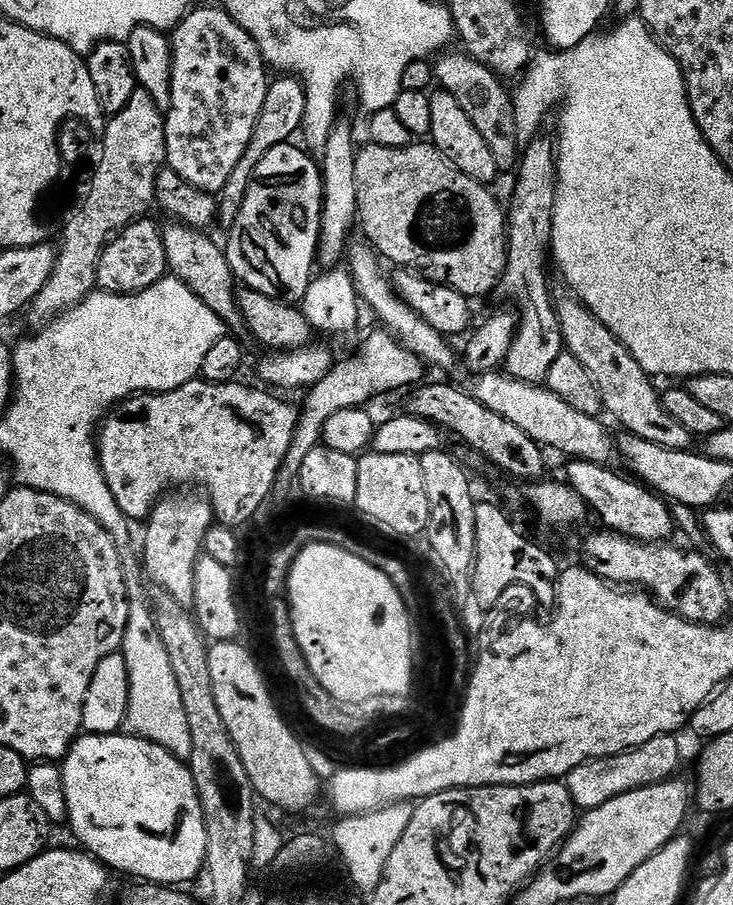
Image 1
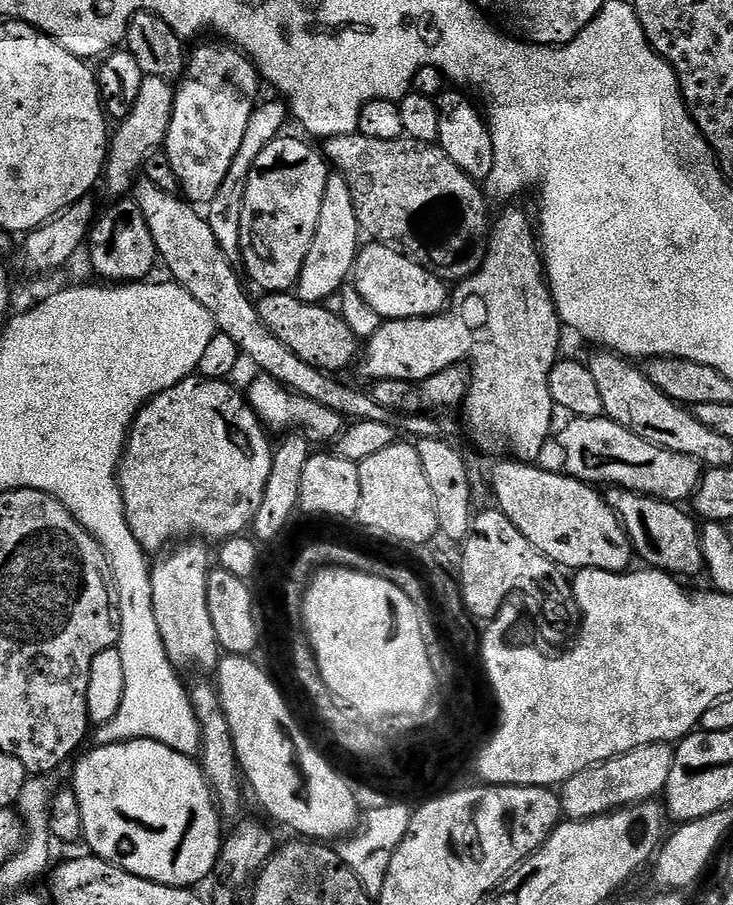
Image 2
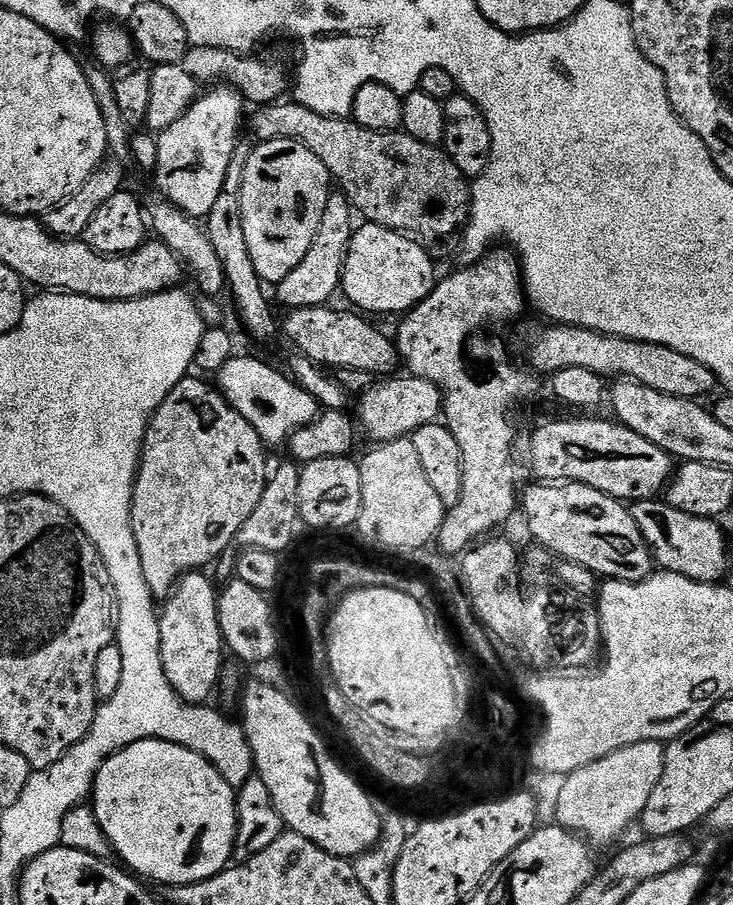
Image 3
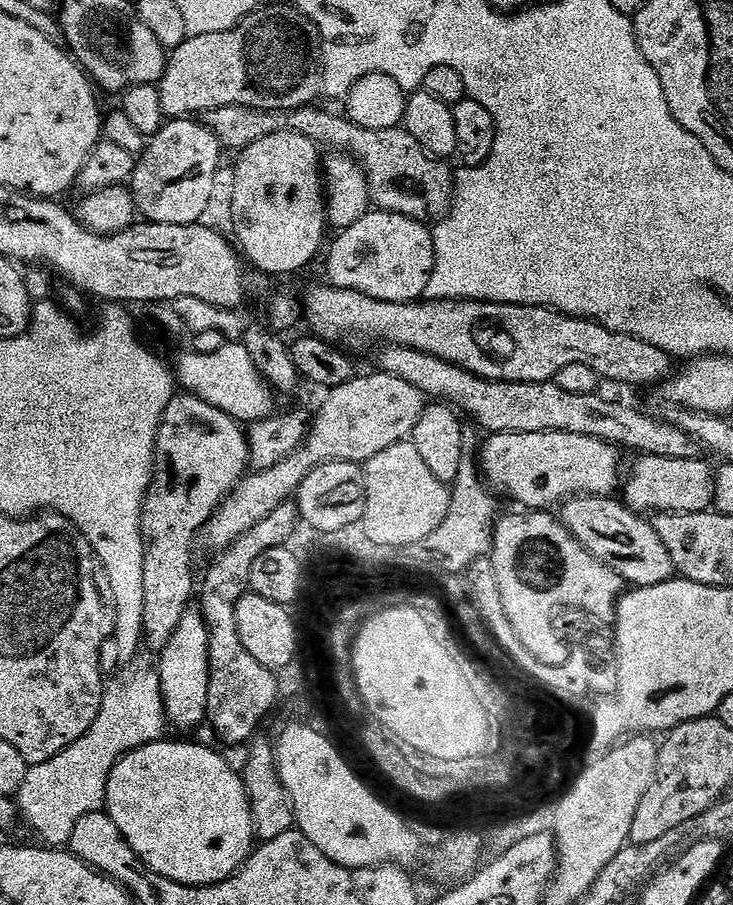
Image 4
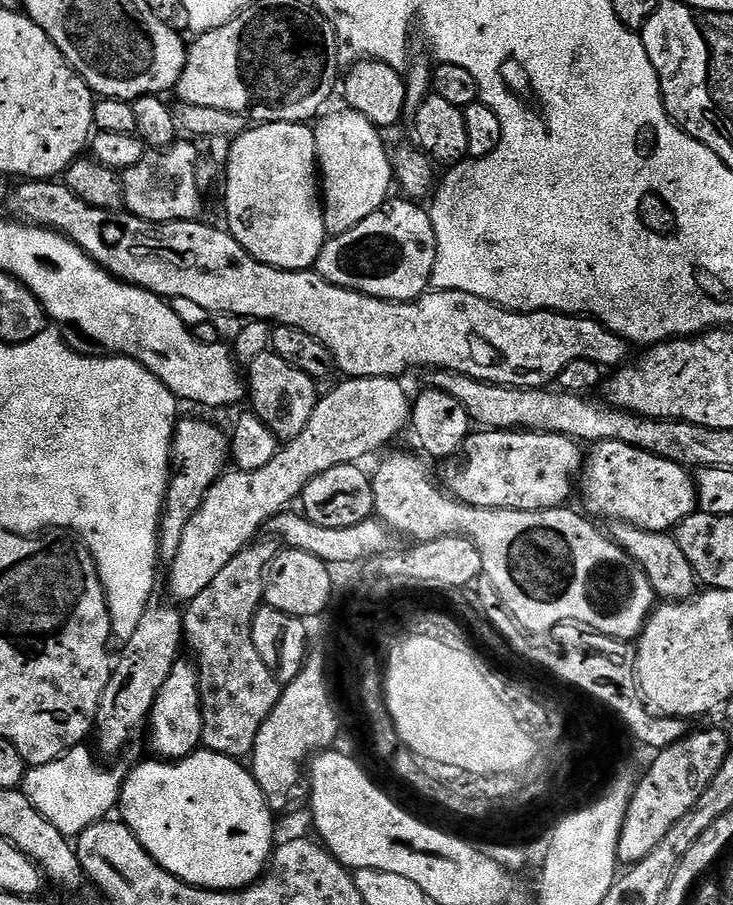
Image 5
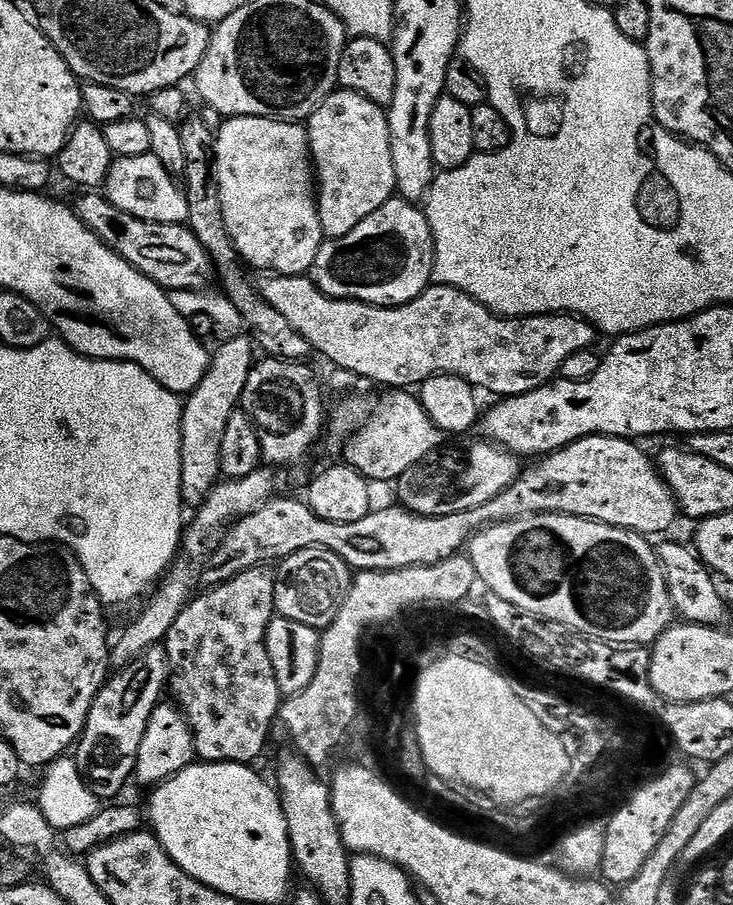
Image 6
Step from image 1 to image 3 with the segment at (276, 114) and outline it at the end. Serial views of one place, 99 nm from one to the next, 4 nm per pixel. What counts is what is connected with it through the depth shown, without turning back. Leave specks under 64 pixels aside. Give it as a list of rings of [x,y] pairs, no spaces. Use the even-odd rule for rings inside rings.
[[[245,142],[237,143],[236,149],[234,150],[234,154],[230,158],[230,166],[226,170],[226,182],[222,186],[222,194],[218,194],[218,198],[214,201],[214,207],[210,209],[210,214],[206,218],[206,231],[208,237],[210,238],[210,243],[214,246],[214,251],[218,254],[218,259],[222,261],[222,270],[224,271],[224,282],[227,288],[227,291],[230,293],[232,291],[232,300],[236,303],[236,312],[240,315],[240,320],[244,323],[244,328],[249,332],[250,335],[253,336],[256,340],[268,340],[271,338],[275,332],[278,332],[278,316],[276,320],[276,316],[272,313],[272,304],[273,301],[270,299],[268,301],[268,296],[264,291],[266,291],[266,285],[263,280],[260,279],[260,275],[258,274],[258,270],[254,270],[254,262],[250,262],[250,250],[246,250],[246,230],[242,230],[242,202],[240,201],[240,191],[242,190],[242,178],[244,177],[244,171],[246,170],[246,162],[250,158],[250,154],[252,153],[253,145],[251,143],[244,144]]]

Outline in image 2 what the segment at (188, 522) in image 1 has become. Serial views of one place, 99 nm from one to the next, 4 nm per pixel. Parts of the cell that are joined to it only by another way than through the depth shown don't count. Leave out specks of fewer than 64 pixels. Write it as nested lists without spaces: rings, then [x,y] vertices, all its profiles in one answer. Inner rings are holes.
[[[192,542],[176,546],[181,548],[173,547],[163,557],[165,560],[151,569],[154,618],[158,622],[158,634],[162,634],[166,654],[173,664],[212,670],[222,659],[222,649],[214,634],[214,621],[210,619],[210,602],[206,602],[210,571],[208,552],[200,544],[188,543]]]

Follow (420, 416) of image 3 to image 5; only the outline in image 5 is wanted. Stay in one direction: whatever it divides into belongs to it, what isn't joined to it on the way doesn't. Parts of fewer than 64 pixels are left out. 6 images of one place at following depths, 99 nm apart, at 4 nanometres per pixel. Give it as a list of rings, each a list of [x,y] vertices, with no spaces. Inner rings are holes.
[[[387,376],[341,381],[337,388],[317,399],[306,430],[287,441],[262,470],[228,470],[210,486],[202,506],[186,522],[182,546],[178,546],[178,554],[170,562],[168,592],[173,601],[198,598],[226,567],[226,562],[261,535],[263,524],[271,525],[275,516],[303,497],[304,488],[315,476],[334,470],[334,466],[360,462],[363,456],[386,447],[403,428],[409,427],[412,400],[399,379]]]

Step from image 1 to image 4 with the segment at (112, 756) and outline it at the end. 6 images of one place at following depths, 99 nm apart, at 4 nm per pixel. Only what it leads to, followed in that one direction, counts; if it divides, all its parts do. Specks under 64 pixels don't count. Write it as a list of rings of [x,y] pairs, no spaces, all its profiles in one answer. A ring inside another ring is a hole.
[[[199,742],[168,743],[144,744],[112,767],[104,808],[126,842],[130,842],[134,854],[150,870],[179,884],[220,884],[239,872],[254,851],[256,828],[252,825],[252,807],[244,781],[241,773],[229,766],[219,751],[215,752],[215,747]]]

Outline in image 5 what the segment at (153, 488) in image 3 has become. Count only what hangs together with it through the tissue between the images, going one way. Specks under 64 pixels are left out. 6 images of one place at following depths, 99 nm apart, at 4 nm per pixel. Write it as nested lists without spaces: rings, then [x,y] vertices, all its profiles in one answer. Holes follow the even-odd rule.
[[[184,420],[176,425],[176,434],[172,438],[172,475],[168,478],[168,493],[164,499],[164,513],[160,515],[160,560],[171,562],[178,554],[178,546],[182,546],[182,530],[186,530],[186,522],[194,518],[198,506],[202,506],[202,498],[210,490],[210,486],[225,471],[230,460],[230,440],[220,428],[215,428],[208,420]],[[167,603],[149,604],[142,614],[142,622],[138,622],[138,630],[134,630],[132,637],[123,645],[124,653],[120,660],[118,656],[115,661],[112,677],[102,694],[102,702],[96,715],[94,741],[96,740],[98,752],[100,747],[101,757],[118,755],[140,731],[145,731],[154,698],[162,682],[170,678],[170,670],[174,670],[176,661],[181,659],[180,643],[183,645],[186,640],[184,618],[175,603]]]

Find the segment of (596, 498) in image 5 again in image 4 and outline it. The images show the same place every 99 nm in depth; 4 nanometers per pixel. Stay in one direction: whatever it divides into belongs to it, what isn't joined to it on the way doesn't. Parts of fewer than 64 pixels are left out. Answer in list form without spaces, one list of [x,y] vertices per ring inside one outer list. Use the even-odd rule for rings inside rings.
[[[641,455],[637,459],[640,461],[632,468],[632,477],[629,480],[627,477],[622,488],[627,507],[637,514],[707,511],[715,495],[714,470],[708,467],[706,461],[696,459],[678,460],[668,456]]]

